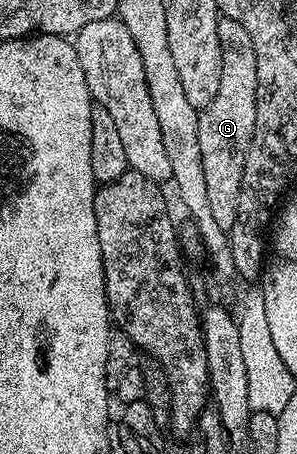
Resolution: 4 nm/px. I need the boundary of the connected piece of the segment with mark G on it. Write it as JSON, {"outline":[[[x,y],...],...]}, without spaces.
{"outline":[[[221,16],[217,21],[217,33],[221,43],[221,73],[219,91],[206,108],[200,109],[199,158],[203,158],[203,178],[207,185],[207,199],[211,206],[211,218],[219,226],[228,229],[235,226],[239,214],[239,194],[243,182],[243,166],[251,146],[255,130],[257,109],[257,59],[251,34],[243,30],[238,20]]]}

